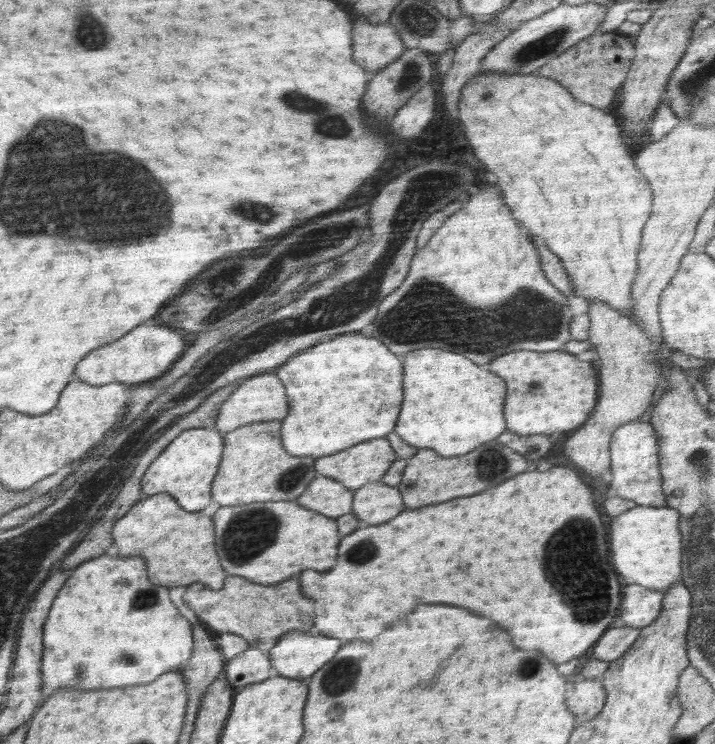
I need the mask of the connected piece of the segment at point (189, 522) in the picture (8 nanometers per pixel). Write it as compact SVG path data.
M168 493L155 494L139 500L130 511L117 520L111 530L118 556L144 557L150 582L158 586L186 586L202 582L212 590L220 590L226 572L220 566L214 546L214 521L204 513L183 510Z

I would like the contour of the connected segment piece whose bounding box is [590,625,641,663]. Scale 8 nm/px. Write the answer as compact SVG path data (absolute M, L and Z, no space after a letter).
M610 626L596 641L590 658L605 660L607 663L620 658L638 638L641 628L632 626Z

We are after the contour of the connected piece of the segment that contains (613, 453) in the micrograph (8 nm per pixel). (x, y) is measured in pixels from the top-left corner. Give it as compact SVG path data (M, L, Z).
M632 421L619 426L609 443L610 486L618 496L634 500L640 506L667 507L666 495L662 491L663 478L658 464L659 437L650 423Z

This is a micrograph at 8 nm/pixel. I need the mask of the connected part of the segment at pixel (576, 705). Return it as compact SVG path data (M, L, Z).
M602 678L582 681L570 690L574 692L572 696L567 696L566 707L582 722L596 717L606 702L606 689L602 685Z

